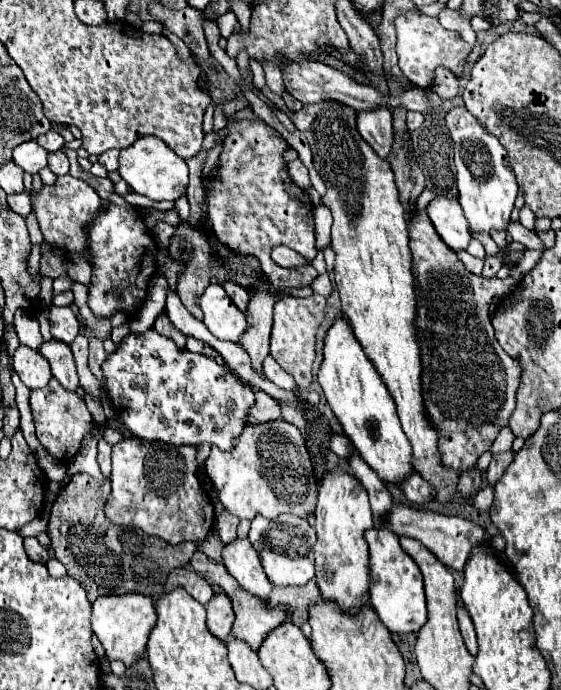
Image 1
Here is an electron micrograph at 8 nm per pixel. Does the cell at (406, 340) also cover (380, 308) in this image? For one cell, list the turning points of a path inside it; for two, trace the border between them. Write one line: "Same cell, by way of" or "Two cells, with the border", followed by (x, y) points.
Same cell, by way of (384, 335)

